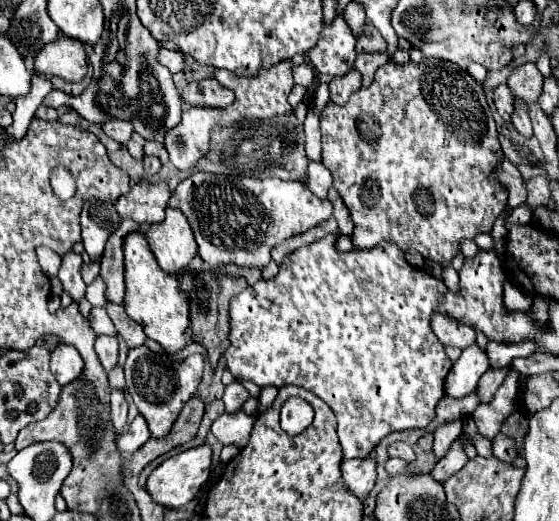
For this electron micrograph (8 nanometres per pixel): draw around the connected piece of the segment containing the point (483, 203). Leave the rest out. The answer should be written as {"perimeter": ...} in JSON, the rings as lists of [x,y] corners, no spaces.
{"perimeter":[[[425,59],[421,63],[405,63],[397,65],[393,61],[387,61],[381,69],[377,69],[373,83],[367,89],[359,89],[357,93],[351,95],[347,105],[335,105],[329,101],[321,113],[321,133],[323,133],[323,165],[331,171],[333,175],[333,187],[339,191],[343,203],[347,205],[351,219],[355,223],[353,229],[353,245],[355,249],[369,249],[381,241],[391,241],[397,243],[403,251],[415,249],[419,251],[425,259],[431,261],[445,261],[449,263],[455,253],[459,253],[459,243],[461,239],[473,239],[477,233],[489,233],[495,219],[503,213],[507,205],[507,187],[495,177],[497,167],[505,159],[499,139],[497,139],[497,129],[495,121],[491,115],[491,109],[485,99],[483,85],[477,83],[465,69],[457,69],[457,65],[449,61],[433,61]]]}

